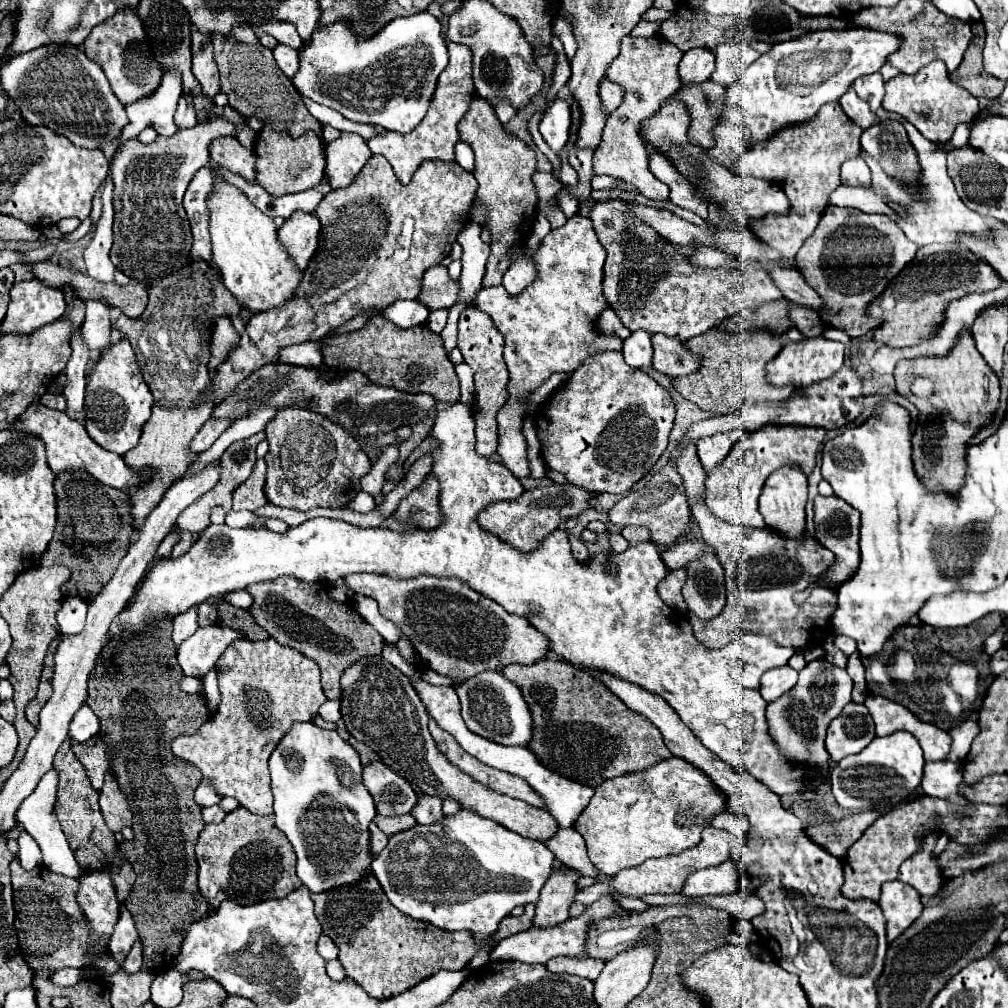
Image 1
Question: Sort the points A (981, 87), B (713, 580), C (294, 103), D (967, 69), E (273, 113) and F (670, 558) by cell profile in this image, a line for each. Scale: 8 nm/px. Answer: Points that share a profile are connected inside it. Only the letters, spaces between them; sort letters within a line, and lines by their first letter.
A D
B
C E
F

